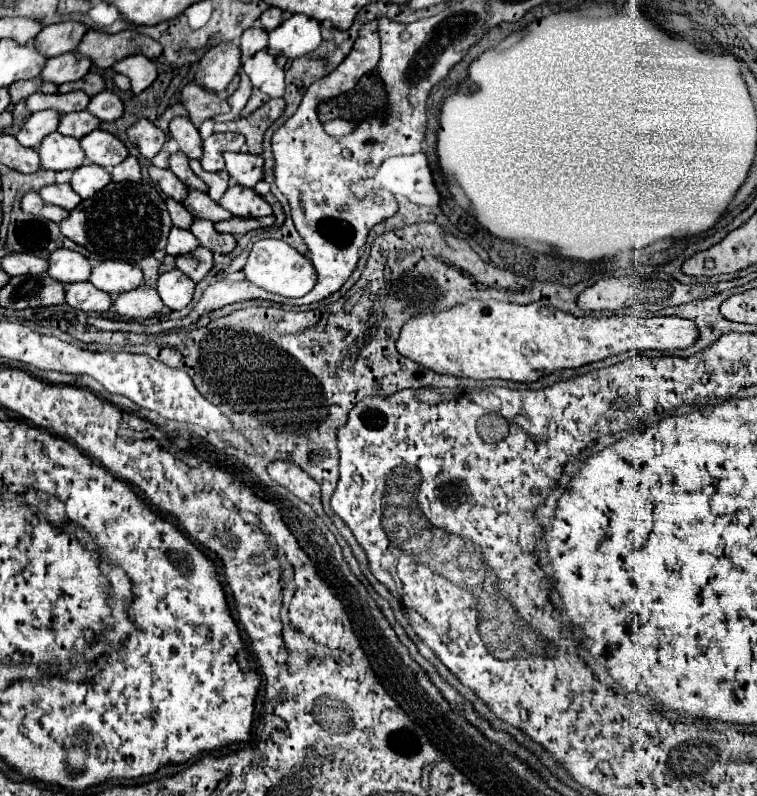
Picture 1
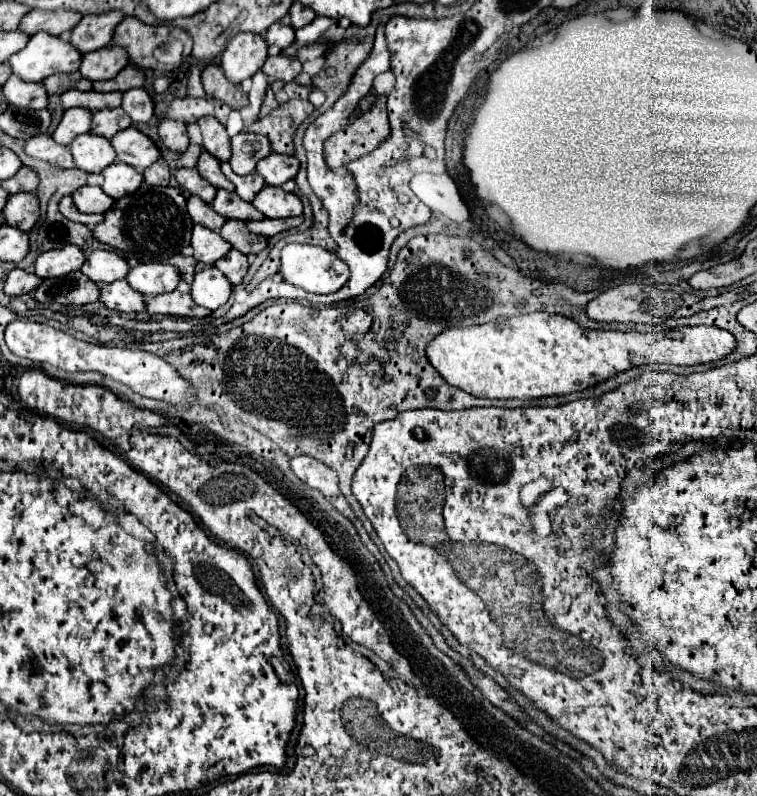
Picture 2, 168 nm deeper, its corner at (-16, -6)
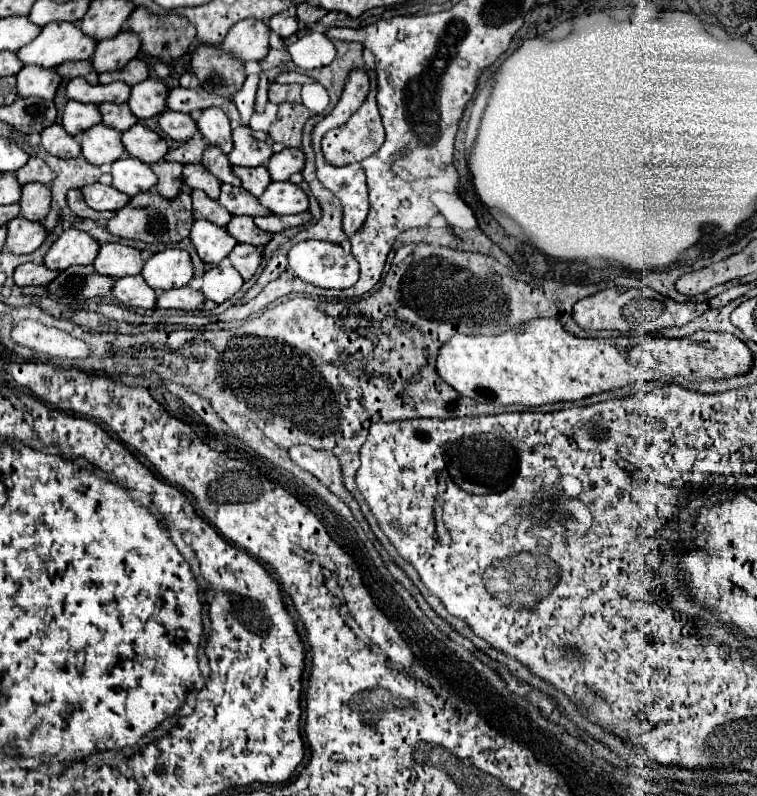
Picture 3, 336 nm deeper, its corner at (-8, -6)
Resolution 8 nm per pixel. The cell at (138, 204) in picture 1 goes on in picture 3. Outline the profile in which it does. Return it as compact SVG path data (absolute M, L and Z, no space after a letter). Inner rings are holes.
M148 190L148 192L142 192L134 198L130 198L130 202L124 208L116 210L114 218L110 218L104 224L104 230L108 230L112 236L124 238L124 240L142 240L146 244L176 246L180 240L188 238L192 222L194 222L192 202L190 202L188 192L180 192L176 198L168 200L168 198Z

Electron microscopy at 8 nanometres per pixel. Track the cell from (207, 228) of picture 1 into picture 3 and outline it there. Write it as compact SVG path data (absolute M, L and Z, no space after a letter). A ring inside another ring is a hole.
M232 216L232 220L226 226L228 234L232 234L236 238L236 242L240 244L252 244L252 246L266 246L268 240L272 238L272 234L264 232L264 230L256 230L252 218L248 216Z

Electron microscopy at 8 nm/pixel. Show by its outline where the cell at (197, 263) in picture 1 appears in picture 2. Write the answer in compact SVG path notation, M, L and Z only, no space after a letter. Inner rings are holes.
M232 248L224 258L220 258L216 264L214 264L218 270L222 270L226 274L226 278L232 282L232 284L240 284L242 278L246 276L248 272L248 256L246 254L240 254L240 250Z

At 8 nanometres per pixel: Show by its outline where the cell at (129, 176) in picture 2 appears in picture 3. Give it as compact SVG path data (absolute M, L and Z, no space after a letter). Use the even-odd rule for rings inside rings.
M128 156L124 160L116 160L112 164L110 174L112 174L112 186L118 192L124 192L128 196L146 192L156 184L156 176L150 170L150 166L132 156Z

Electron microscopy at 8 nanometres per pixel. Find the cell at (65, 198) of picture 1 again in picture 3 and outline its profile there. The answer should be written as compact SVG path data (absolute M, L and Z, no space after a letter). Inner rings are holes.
M88 184L88 186L84 186L82 196L84 196L84 202L92 210L98 210L98 212L120 210L120 206L128 204L126 194L120 194L116 188L104 186L104 184Z

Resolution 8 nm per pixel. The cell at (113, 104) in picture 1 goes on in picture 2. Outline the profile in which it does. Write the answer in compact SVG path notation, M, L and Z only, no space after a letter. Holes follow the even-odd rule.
M132 88L132 90L124 92L122 108L128 112L128 116L134 122L148 122L154 116L152 96L144 88Z

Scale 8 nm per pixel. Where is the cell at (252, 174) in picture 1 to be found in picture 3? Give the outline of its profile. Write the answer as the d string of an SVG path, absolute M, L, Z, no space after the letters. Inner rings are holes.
M284 148L266 162L266 170L272 180L288 180L292 174L300 172L304 166L304 154L298 148Z

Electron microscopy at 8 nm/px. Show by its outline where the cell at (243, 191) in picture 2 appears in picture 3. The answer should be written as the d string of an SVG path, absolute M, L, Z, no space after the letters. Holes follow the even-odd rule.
M234 166L232 172L240 178L242 188L254 196L260 196L266 190L266 186L272 182L268 178L268 170L264 170L264 166L258 166L258 168L240 168L240 166L236 168Z

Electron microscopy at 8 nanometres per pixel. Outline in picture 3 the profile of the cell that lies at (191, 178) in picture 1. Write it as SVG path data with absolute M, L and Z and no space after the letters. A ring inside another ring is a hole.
M208 146L204 150L204 156L202 156L202 166L214 174L222 184L230 184L230 186L240 186L240 180L232 174L230 170L230 162L228 158L222 154L222 150L216 150L214 146Z

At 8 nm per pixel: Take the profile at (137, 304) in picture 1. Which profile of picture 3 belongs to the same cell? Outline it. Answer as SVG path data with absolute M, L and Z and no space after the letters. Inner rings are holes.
M184 286L184 288L176 288L176 290L158 292L156 308L178 308L178 310L186 310L186 312L196 312L196 310L212 310L212 308L216 308L216 304L204 300L198 290Z

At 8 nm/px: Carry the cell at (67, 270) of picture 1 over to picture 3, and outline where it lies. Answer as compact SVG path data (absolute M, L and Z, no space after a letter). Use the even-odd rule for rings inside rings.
M114 242L100 246L96 262L92 266L96 268L98 274L104 274L108 278L120 278L138 274L142 264L144 264L142 254L136 248Z

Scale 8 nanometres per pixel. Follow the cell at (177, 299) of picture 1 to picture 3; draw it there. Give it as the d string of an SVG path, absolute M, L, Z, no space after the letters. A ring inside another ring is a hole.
M218 264L218 266L208 268L204 272L202 280L204 280L204 284L200 288L202 296L216 304L222 304L224 300L232 298L244 284L240 274L236 274L236 270L232 270L232 266L228 266L228 264Z

